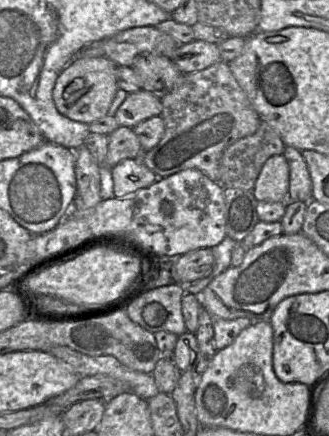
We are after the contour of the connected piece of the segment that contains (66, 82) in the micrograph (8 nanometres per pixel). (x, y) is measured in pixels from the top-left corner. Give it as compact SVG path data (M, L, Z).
M106 56L75 57L59 74L52 96L57 110L67 118L91 124L105 117L119 90L115 71L117 65Z

